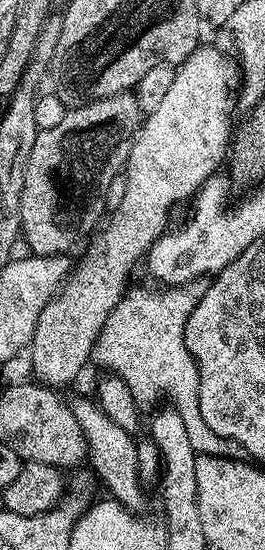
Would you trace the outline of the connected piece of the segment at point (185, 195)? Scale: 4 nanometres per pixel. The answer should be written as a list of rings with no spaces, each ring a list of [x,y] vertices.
[[[207,44],[199,45],[198,49],[192,52],[192,56],[188,56],[183,62],[177,63],[172,85],[168,87],[168,92],[164,95],[164,101],[158,105],[156,112],[145,115],[144,121],[130,149],[130,155],[124,167],[124,173],[127,178],[124,200],[121,201],[119,207],[112,210],[112,213],[109,215],[109,218],[111,217],[110,223],[108,223],[108,218],[105,225],[93,235],[92,241],[94,241],[94,243],[87,248],[86,255],[84,255],[79,262],[76,262],[76,265],[70,271],[70,275],[67,276],[62,287],[58,289],[58,293],[50,299],[48,304],[44,304],[44,308],[36,320],[36,328],[34,329],[34,335],[28,347],[28,355],[30,354],[30,362],[34,365],[35,375],[33,374],[33,377],[37,379],[39,383],[45,384],[51,388],[64,386],[72,381],[73,378],[85,368],[86,361],[87,364],[91,361],[94,345],[97,342],[97,337],[100,336],[101,329],[104,328],[105,321],[108,320],[108,316],[113,312],[113,309],[120,304],[121,298],[125,296],[128,287],[131,285],[130,273],[132,273],[137,266],[140,266],[140,263],[145,259],[146,254],[152,248],[152,244],[156,244],[158,237],[166,233],[168,227],[171,225],[170,213],[173,212],[174,206],[180,205],[181,202],[189,203],[205,182],[208,181],[213,174],[219,173],[220,167],[218,167],[218,165],[220,165],[221,162],[223,165],[223,163],[227,161],[228,151],[232,145],[232,125],[230,126],[230,121],[234,118],[234,110],[236,111],[236,95],[240,89],[240,70],[236,65],[235,59],[231,57],[229,53],[227,53],[228,55],[221,54],[216,47],[206,45]]]

